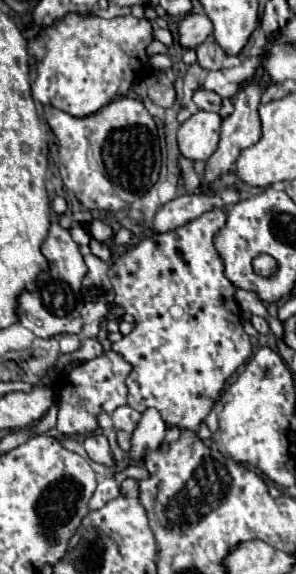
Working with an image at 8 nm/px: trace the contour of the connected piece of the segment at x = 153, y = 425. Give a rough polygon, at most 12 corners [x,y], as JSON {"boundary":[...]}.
{"boundary":[[145,410],[133,432],[131,458],[157,450],[167,424]]}

